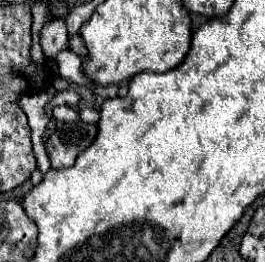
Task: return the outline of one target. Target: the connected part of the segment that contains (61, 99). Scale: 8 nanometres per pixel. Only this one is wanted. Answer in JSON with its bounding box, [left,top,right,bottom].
[46,90,81,116]

